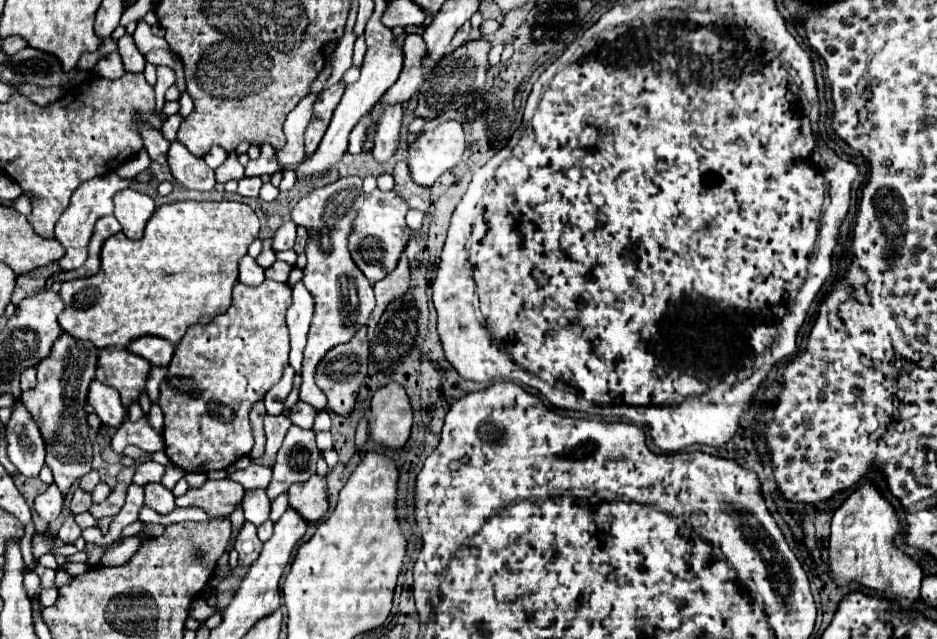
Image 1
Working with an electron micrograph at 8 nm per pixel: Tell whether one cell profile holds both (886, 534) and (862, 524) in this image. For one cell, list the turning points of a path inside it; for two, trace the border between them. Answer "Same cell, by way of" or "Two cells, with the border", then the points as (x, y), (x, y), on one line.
Same cell, by way of (873, 528)

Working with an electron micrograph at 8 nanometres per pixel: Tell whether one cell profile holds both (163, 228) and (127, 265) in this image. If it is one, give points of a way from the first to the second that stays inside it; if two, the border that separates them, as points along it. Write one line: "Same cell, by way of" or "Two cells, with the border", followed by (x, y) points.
Same cell, by way of (153, 224), (136, 261)

